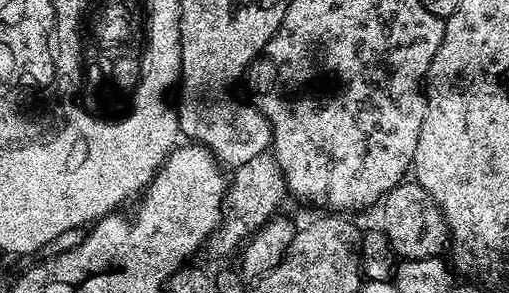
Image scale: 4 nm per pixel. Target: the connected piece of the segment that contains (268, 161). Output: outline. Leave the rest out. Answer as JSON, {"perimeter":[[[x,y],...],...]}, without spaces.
{"perimeter":[[[268,152],[261,156],[253,156],[249,164],[241,164],[234,167],[227,183],[227,193],[223,195],[223,216],[219,225],[207,236],[205,250],[217,257],[223,258],[226,254],[235,251],[255,231],[259,230],[270,218],[280,213],[279,205],[283,197],[288,197],[289,191],[281,168],[277,164],[275,155]]]}

